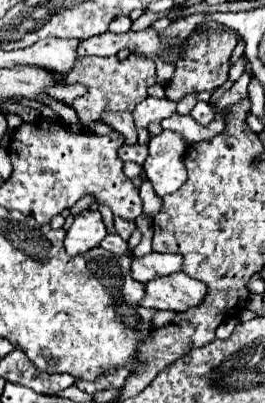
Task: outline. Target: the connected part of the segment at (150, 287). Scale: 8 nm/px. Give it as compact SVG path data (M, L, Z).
M174 273L162 279L152 279L146 283L146 297L140 301L142 307L154 307L154 309L170 309L170 311L188 311L190 307L198 307L202 299L206 299L206 283L188 277L186 273Z

